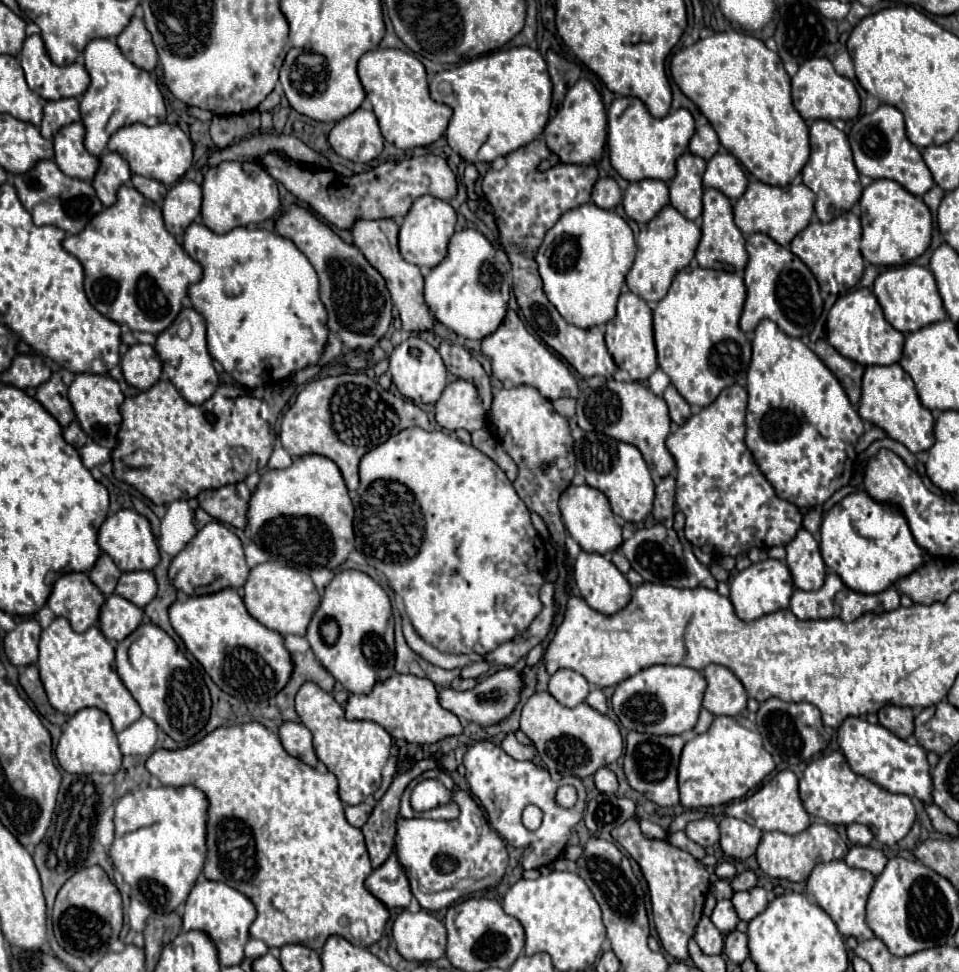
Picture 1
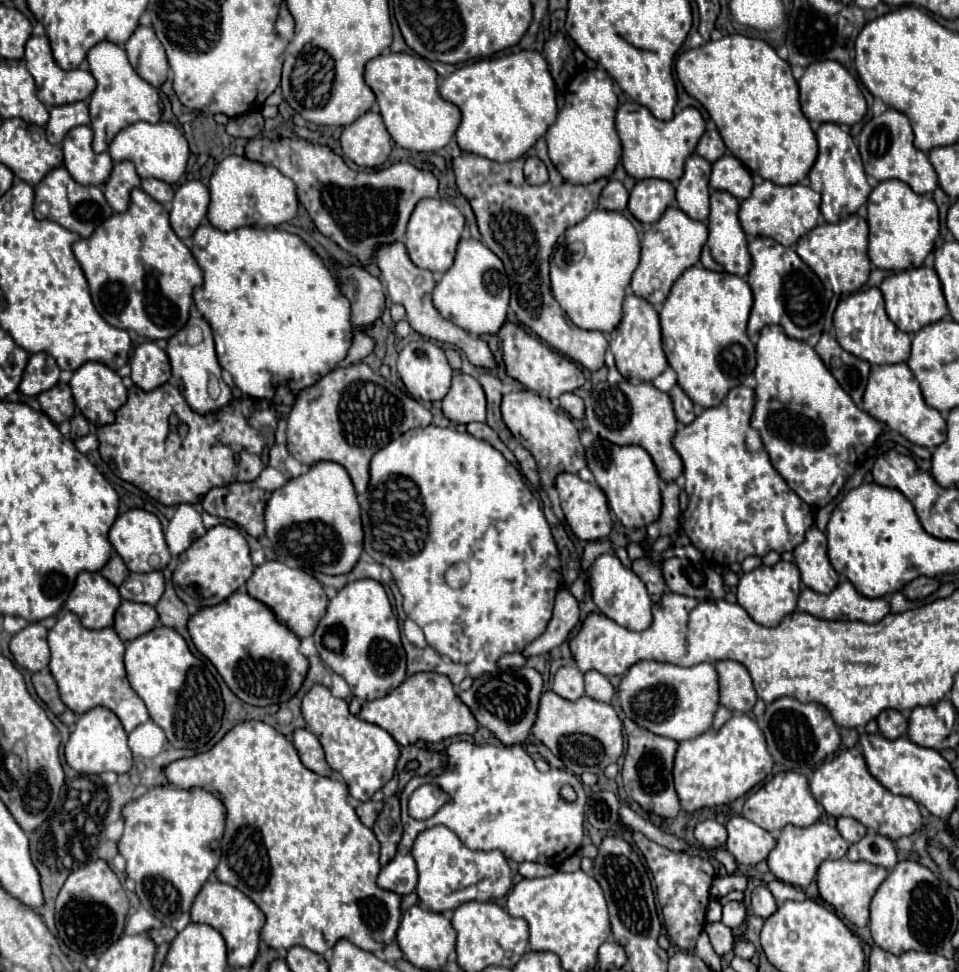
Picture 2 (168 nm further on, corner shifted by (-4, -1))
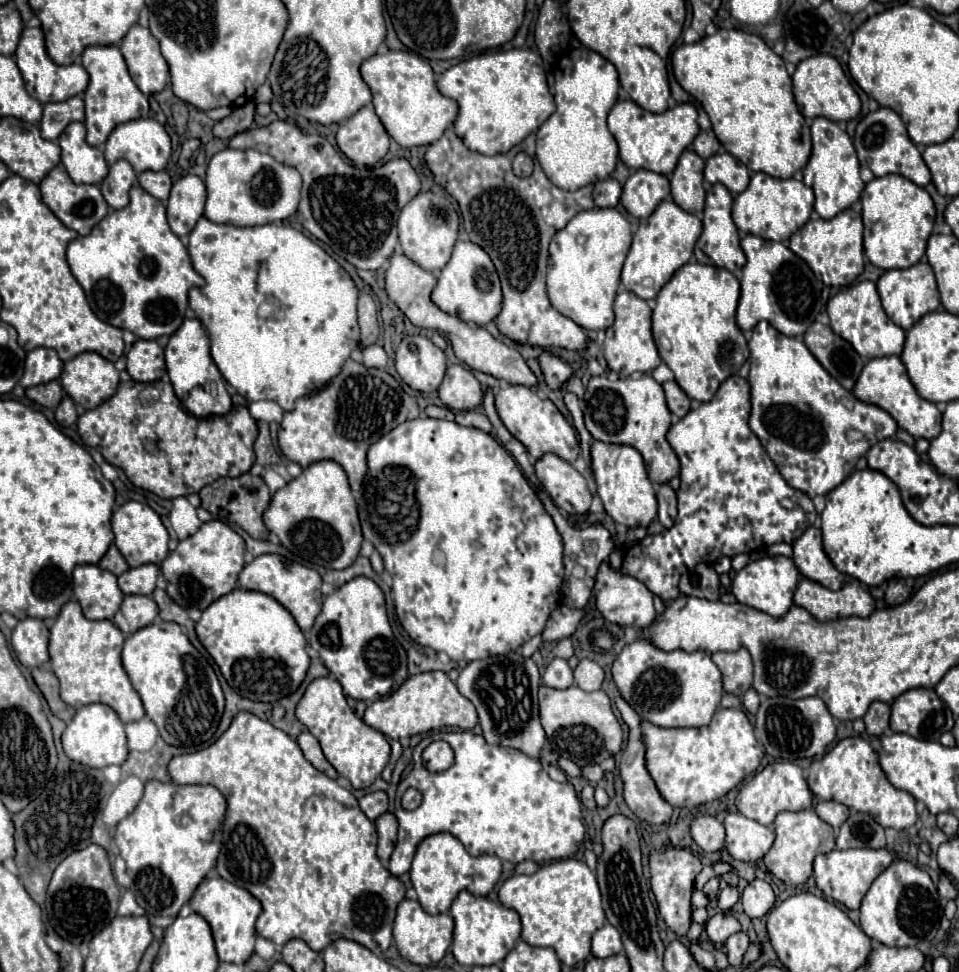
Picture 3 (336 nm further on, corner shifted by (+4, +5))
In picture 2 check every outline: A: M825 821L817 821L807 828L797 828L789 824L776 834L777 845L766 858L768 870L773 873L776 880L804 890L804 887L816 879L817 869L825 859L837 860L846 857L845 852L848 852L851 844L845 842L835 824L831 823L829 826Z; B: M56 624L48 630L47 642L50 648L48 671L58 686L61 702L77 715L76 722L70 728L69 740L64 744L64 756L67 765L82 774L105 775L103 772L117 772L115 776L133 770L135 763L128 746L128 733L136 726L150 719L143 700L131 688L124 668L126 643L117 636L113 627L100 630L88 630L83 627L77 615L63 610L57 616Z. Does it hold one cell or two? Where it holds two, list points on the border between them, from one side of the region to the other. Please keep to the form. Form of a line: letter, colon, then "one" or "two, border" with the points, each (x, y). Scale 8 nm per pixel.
A: one
B: two, border (77, 716), (95, 706), (107, 707), (116, 715), (122, 728), (127, 733)

